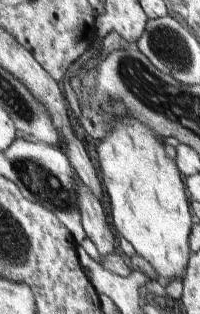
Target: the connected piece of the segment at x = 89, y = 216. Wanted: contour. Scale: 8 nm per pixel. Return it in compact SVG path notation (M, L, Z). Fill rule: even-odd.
M78 177L78 200L76 208L82 213L83 227L87 237L96 245L102 258L114 252L114 236L106 223L101 199L91 193Z

